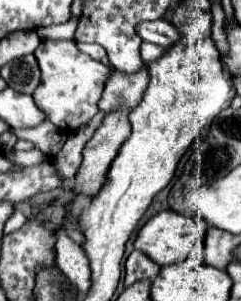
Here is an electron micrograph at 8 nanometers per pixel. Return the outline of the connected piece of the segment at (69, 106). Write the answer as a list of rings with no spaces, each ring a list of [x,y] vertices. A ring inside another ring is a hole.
[[[41,41],[35,57],[41,69],[41,83],[37,85],[33,99],[47,113],[47,121],[61,131],[75,131],[83,127],[97,113],[97,103],[105,89],[105,81],[111,75],[111,67],[89,59],[89,55],[77,49],[75,41]]]

